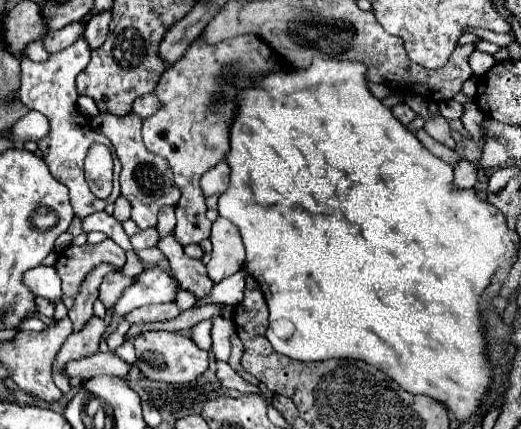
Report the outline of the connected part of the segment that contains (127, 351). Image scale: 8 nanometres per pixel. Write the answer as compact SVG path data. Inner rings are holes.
M133 336L129 339L127 339L120 347L116 349L117 355L121 357L124 361L127 361L128 363L131 363L135 365L137 363L137 355L135 353L134 346L133 346L133 340L136 336Z

